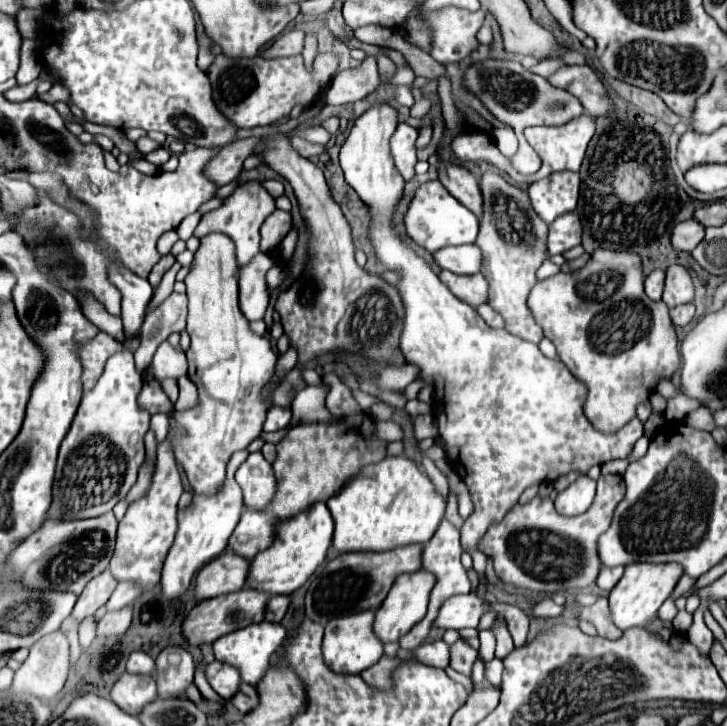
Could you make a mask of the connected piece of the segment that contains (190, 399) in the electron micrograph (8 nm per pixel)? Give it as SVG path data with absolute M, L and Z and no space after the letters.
M180 377L178 387L180 387L180 397L178 397L176 409L184 409L184 405L192 407L196 403L196 385L188 377Z

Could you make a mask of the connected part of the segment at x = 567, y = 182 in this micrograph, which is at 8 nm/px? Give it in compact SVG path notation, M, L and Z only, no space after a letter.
M552 173L546 179L540 179L536 183L532 183L528 187L528 197L530 197L530 205L532 209L538 213L538 217L542 217L542 221L546 221L548 225L564 215L576 209L576 201L580 195L580 175L578 173Z

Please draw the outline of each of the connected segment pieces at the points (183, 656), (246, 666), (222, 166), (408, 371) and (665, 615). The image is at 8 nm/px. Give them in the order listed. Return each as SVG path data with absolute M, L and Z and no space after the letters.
M170 645L162 649L162 653L156 659L158 667L158 693L162 697L166 695L180 695L186 691L186 687L194 681L194 659L192 655L178 645Z
M262 621L258 625L248 625L244 629L232 631L220 639L214 641L214 655L220 663L228 663L236 669L240 669L242 679L250 685L258 685L262 681L262 677L266 675L266 671L270 669L270 657L284 645L288 637L288 631L280 625L280 623L270 623L270 621Z
M248 137L242 141L234 141L230 145L226 145L206 167L206 175L218 183L218 185L226 185L232 179L236 179L242 171L242 163L246 157L256 153L256 147L260 143L260 137Z
M406 363L402 367L384 367L380 371L380 377L376 379L376 383L382 387L382 389L394 389L394 391L400 391L404 389L406 385L410 385L414 379L420 377L420 369Z
M666 599L664 605L662 605L660 611L658 611L658 617L660 617L662 621L672 621L672 619L676 617L676 613L678 613L678 609L676 609L674 601L672 601L672 599Z

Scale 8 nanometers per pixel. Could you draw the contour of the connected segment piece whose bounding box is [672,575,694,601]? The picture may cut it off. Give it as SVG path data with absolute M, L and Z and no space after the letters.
M682 575L682 577L680 577L680 581L676 583L674 591L672 591L672 599L676 601L678 597L682 597L682 595L692 587L692 585L694 585L694 579L690 579L690 577L684 577L684 575Z

